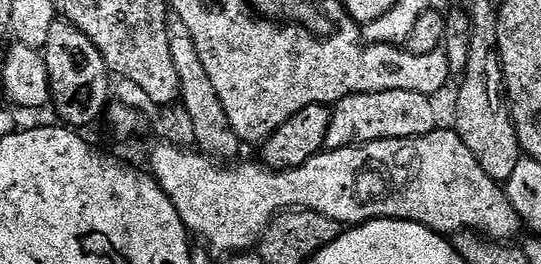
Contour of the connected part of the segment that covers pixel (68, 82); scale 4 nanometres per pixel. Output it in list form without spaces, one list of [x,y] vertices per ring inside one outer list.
[[[61,18],[47,33],[41,55],[50,79],[51,104],[60,121],[71,128],[82,128],[101,118],[110,103],[111,72],[97,46],[81,30]]]

